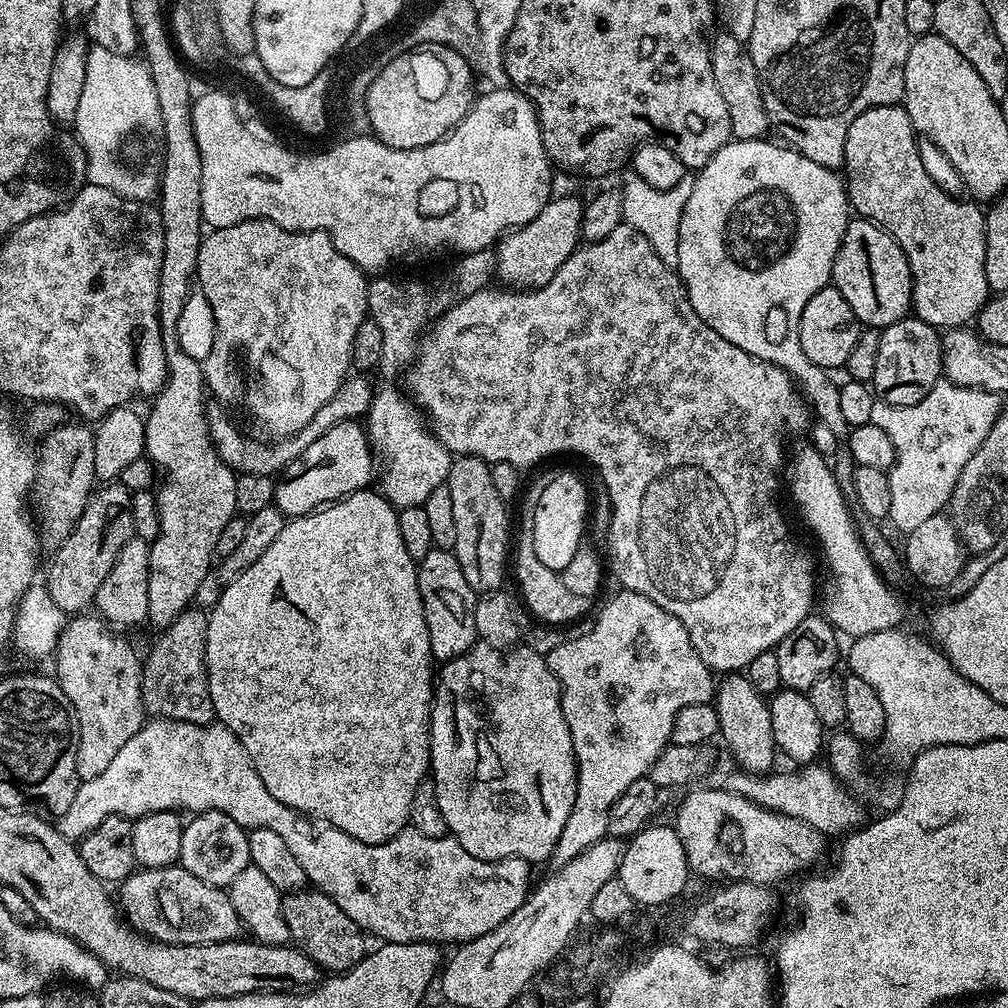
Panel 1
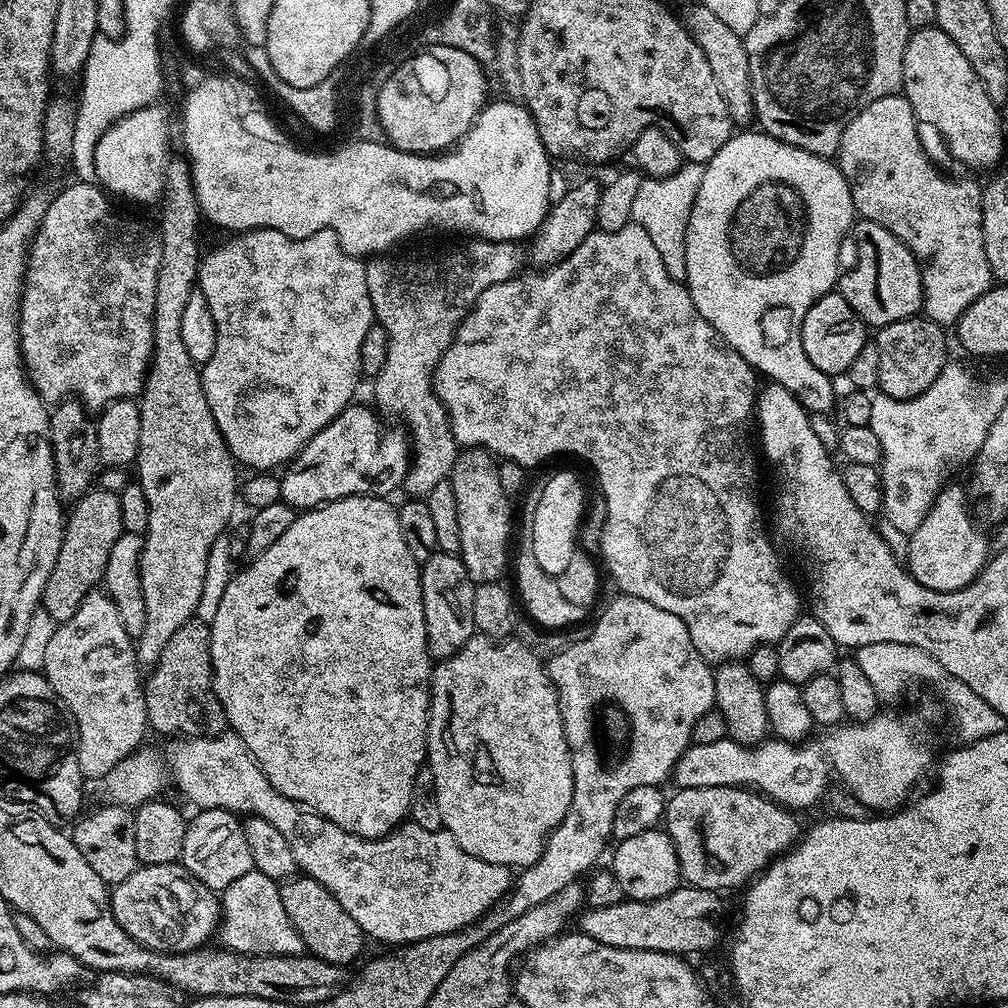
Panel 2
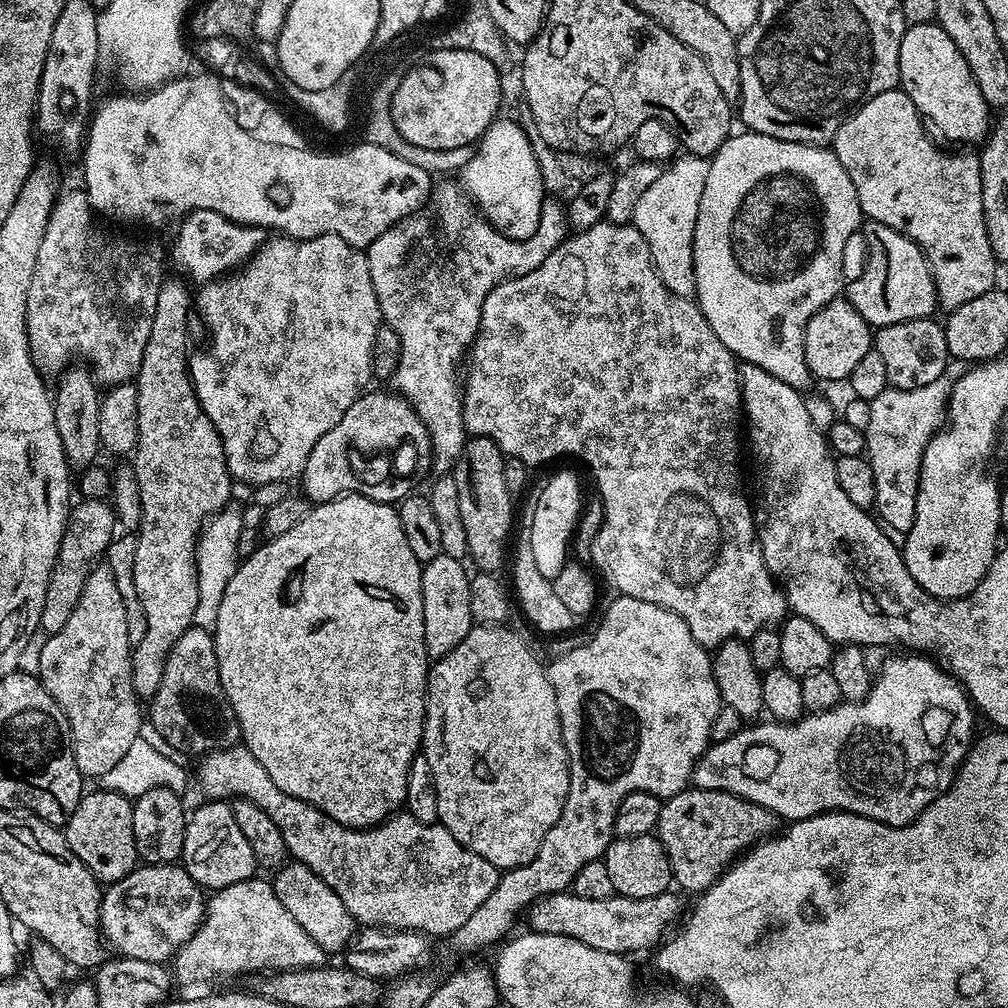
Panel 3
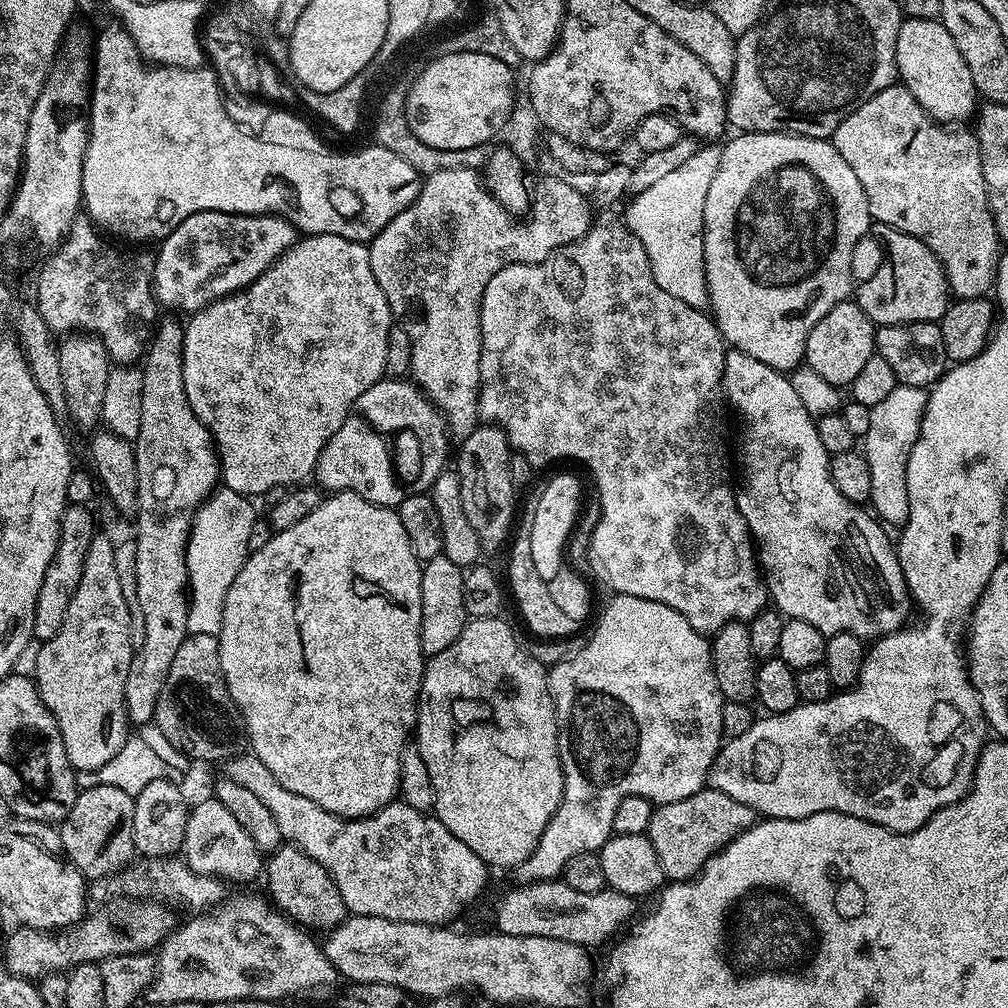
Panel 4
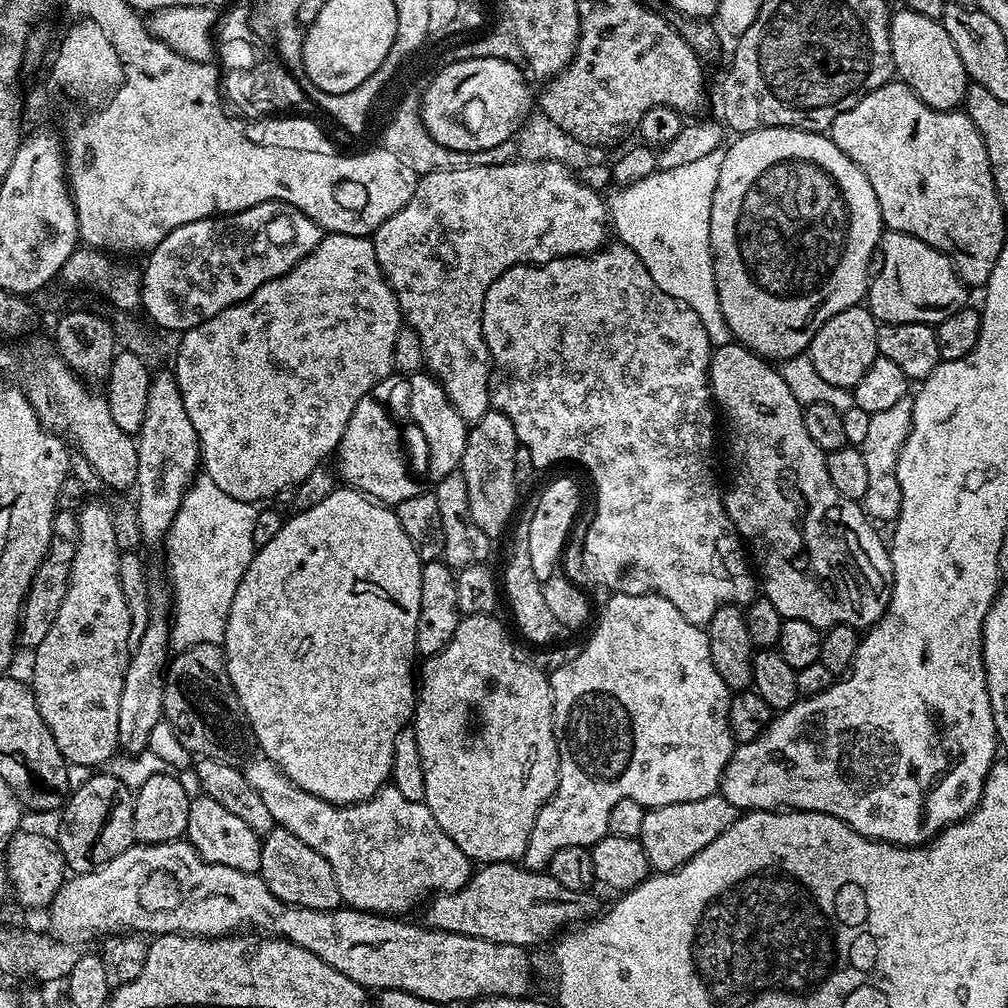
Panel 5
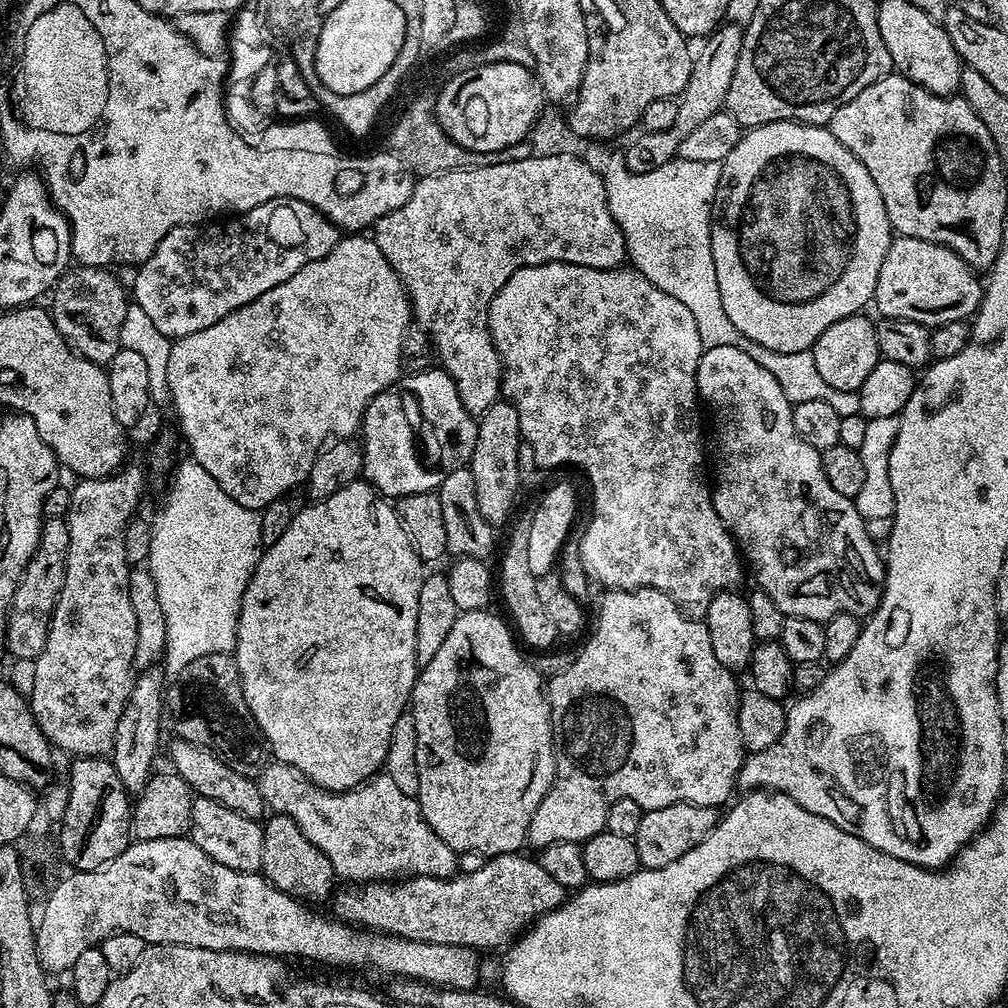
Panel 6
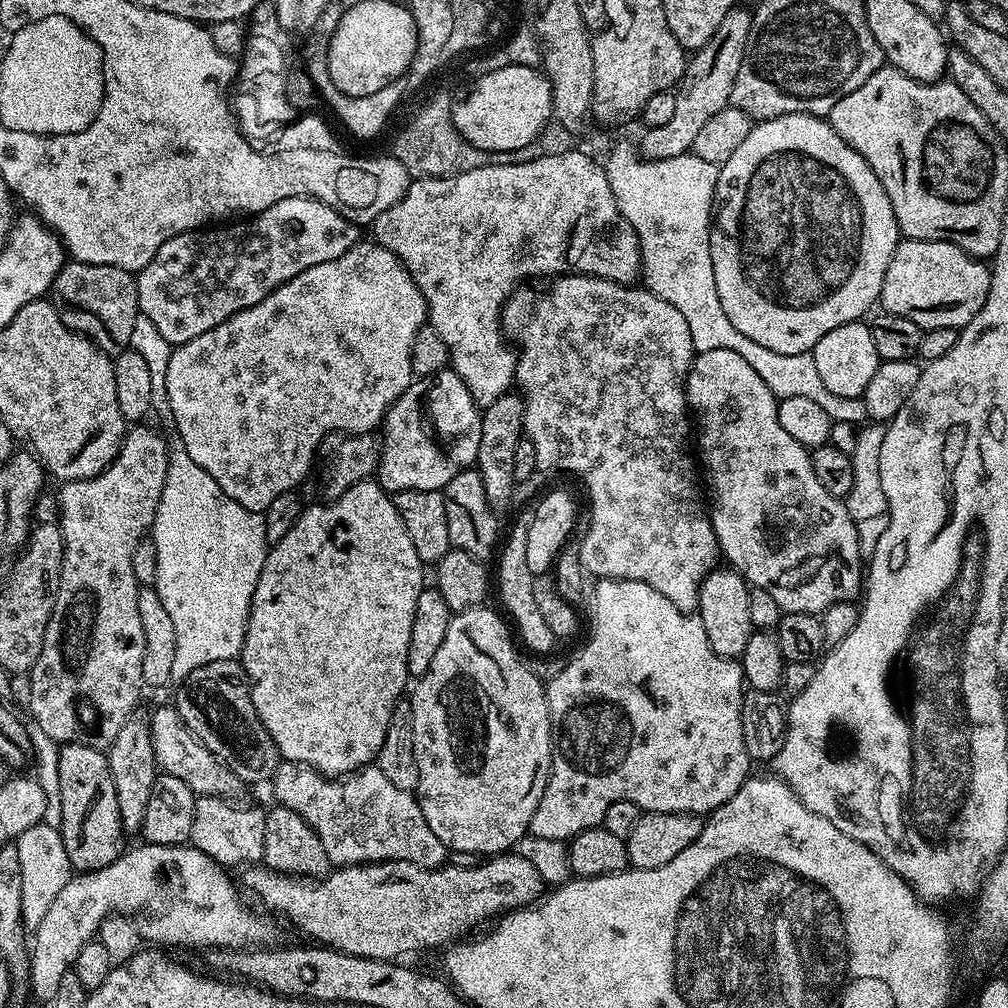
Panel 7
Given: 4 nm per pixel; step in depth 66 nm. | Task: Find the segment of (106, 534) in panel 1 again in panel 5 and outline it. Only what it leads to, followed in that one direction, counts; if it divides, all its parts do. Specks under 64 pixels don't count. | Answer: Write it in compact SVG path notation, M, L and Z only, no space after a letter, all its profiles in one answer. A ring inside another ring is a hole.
M57 511L52 520L52 541L48 547L46 558L38 566L38 570L32 579L32 585L28 591L28 597L24 599L24 610L20 618L20 630L18 640L28 650L34 650L50 634L50 626L54 626L54 618L58 618L58 609L62 606L62 598L66 598L66 590L72 573L74 562L74 550L78 546L78 522L75 511Z

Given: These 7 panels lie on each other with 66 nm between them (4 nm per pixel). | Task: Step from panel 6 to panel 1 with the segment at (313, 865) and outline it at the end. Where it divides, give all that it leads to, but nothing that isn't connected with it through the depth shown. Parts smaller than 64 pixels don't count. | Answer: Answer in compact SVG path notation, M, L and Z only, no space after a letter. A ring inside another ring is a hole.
M297 890L282 899L282 918L286 918L291 943L314 961L317 969L328 974L347 972L366 954L366 933L348 917L342 906L319 890Z

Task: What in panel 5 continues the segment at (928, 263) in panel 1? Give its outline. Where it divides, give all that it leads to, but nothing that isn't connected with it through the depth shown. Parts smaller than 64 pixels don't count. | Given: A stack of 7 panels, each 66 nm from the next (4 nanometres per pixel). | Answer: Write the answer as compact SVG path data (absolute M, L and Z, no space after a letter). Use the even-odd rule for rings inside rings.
M889 82L866 94L849 112L838 114L830 129L832 141L866 174L874 186L885 229L910 234L952 259L952 265L965 285L987 285L1006 243L1006 209L998 202L994 174L982 134L963 110L934 110L902 82Z

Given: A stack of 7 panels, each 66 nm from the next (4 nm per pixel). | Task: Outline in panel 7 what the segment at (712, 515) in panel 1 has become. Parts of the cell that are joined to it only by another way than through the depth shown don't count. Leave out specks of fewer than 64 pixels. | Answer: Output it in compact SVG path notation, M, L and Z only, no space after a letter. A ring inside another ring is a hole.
M579 274L557 276L549 284L552 285L548 292L535 292L532 286L517 288L500 312L500 327L505 337L519 349L514 384L524 398L524 436L534 442L537 469L561 468L564 472L581 472L588 476L588 484L592 487L592 525L588 532L583 533L580 557L585 569L591 575L593 572L593 577L646 582L646 586L654 586L658 594L666 594L666 598L670 598L670 602L674 602L678 610L695 613L700 602L700 584L714 571L722 555L705 497L704 500L700 497L700 488L696 485L698 464L694 459L690 432L688 436L690 409L684 384L688 380L694 359L690 326L686 326L686 318L682 318L682 314L674 306L670 306L670 302L658 298L644 286L629 286L601 276Z

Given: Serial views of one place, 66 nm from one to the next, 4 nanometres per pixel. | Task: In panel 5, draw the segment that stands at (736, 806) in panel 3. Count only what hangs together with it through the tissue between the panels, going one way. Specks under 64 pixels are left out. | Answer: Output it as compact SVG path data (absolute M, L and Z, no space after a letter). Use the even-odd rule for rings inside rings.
M719 794L698 798L698 802L674 802L670 806L647 809L642 818L642 830L638 837L642 850L646 850L649 869L656 872L673 872L694 854L706 850L718 834L722 834L736 821L737 808Z

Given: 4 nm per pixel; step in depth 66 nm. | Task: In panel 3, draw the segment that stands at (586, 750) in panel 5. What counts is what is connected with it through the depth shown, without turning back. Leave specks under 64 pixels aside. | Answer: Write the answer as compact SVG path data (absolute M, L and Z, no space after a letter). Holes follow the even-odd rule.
M617 595L615 599L616 601L605 610L604 617L601 618L600 625L596 628L596 633L593 636L589 635L584 644L578 646L578 650L570 650L570 654L562 654L558 659L551 661L546 668L548 681L554 686L562 726L562 738L568 755L570 786L562 814L558 818L558 822L554 822L554 826L550 826L546 838L542 838L542 846L535 858L517 868L501 871L498 886L494 886L494 894L490 894L490 898L486 898L486 902L482 902L482 906L478 906L478 910L474 910L474 914L470 914L470 918L466 918L466 922L462 922L462 926L458 926L458 930L454 930L451 936L447 937L446 944L452 952L476 952L479 948L490 947L489 949L491 949L493 946L499 945L513 931L513 929L511 930L512 923L515 922L516 915L520 911L521 915L532 907L534 901L541 900L543 896L553 896L555 892L569 891L574 882L574 874L578 874L578 870L582 870L582 866L586 866L586 862L601 859L604 851L612 844L614 839L612 827L622 798L626 798L626 794L631 792L649 792L655 796L667 798L684 791L689 787L692 771L698 758L708 749L712 740L714 718L718 718L718 710L722 707L720 691L712 673L712 656L709 649L703 648L694 638L694 634L690 634L690 626L686 626L686 622L678 614L674 614L662 606L654 606L654 602L642 602L638 598Z

